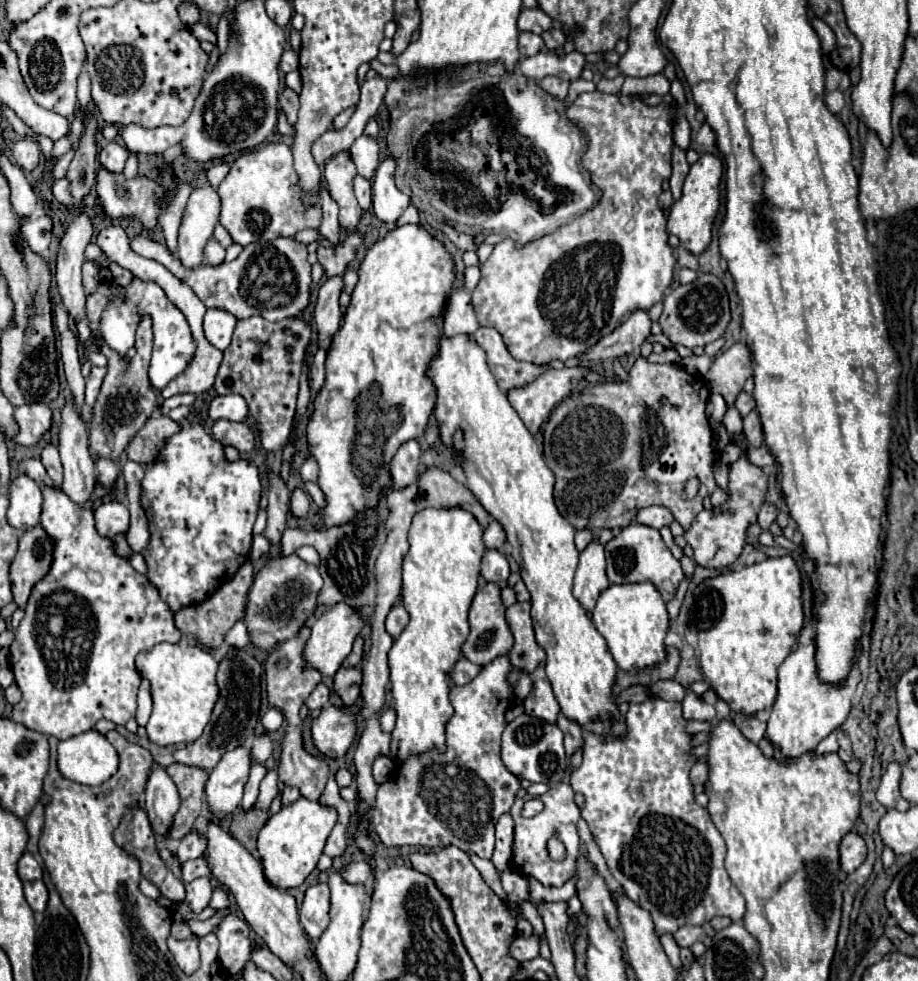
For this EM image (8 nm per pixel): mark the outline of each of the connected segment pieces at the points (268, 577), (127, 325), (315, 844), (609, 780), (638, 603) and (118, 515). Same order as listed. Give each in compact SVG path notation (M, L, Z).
M295 553L289 557L271 559L253 579L247 603L247 629L251 643L263 651L271 651L281 641L297 635L301 625L313 615L317 607L317 593L323 585L319 569L315 565L305 563Z
M133 277L131 283L127 283L125 287L121 287L123 299L111 299L99 319L99 327L93 335L89 335L87 343L97 341L105 341L113 351L117 351L119 355L127 355L127 351L133 347L135 343L135 331L137 325L143 317L151 317L153 321L153 357L151 357L151 365L149 365L149 379L151 383L157 383L159 389L163 389L169 381L173 381L177 375L181 375L189 363L195 357L195 349L197 349L197 341L193 339L191 327L185 319L185 315L177 309L175 303L171 303L165 295L165 291L151 281L143 281Z
M299 797L295 803L281 807L281 811L275 813L259 831L257 841L267 879L271 879L271 883L275 883L275 887L279 889L291 889L301 885L305 877L315 869L335 823L337 809L331 805L321 805L319 801Z
M649 699L645 703L631 703L629 711L627 711L627 725L629 725L629 735L627 739L623 741L615 741L611 737L597 737L597 735L591 735L587 733L585 735L585 749L583 749L583 763L579 769L575 769L571 773L571 787L575 793L581 793L585 797L585 803L581 807L581 817L587 821L591 833L593 833L593 839L595 843L599 845L613 877L619 881L619 885L625 889L625 893L635 901L639 903L643 909L647 909L655 921L655 929L659 935L663 933L675 933L681 925L701 925L703 921L709 921L711 917L715 915L721 915L721 917L731 917L733 921L739 921L745 913L745 899L743 895L737 891L737 887L731 883L727 871L725 871L725 865L723 865L723 859L725 859L725 841L721 837L721 833L717 831L717 827L713 825L711 817L709 817L709 811L701 805L697 805L695 801L695 791L693 791L693 783L691 783L691 777L689 777L689 771L691 767L697 763L697 757L691 755L691 735L687 733L687 719L683 719L683 711L681 711L681 703L669 703L669 701L663 701L663 699Z
M627 583L627 585L611 585L599 597L593 613L595 629L607 641L609 653L617 661L619 669L627 673L645 671L655 667L667 659L665 651L665 635L669 629L669 617L665 609L665 601L659 591L651 587L651 583Z
M119 501L101 503L95 511L95 525L99 535L115 537L119 533L127 533L129 529L129 509Z

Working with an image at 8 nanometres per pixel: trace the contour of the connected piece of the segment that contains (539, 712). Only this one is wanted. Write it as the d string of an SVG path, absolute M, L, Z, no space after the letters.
M535 677L533 691L525 699L525 713L539 717L547 723L555 723L559 711L561 711L561 707L553 695L553 689L551 689L551 683L547 681L547 677Z

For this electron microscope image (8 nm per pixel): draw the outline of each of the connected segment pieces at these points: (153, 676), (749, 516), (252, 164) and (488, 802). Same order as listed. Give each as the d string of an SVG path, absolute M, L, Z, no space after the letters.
M159 643L147 655L139 655L139 673L151 681L151 699L153 711L147 723L147 735L157 745L171 745L171 743L193 743L201 737L205 725L211 719L213 707L219 699L219 685L217 685L217 669L219 663L215 661L213 653L203 645L185 645L185 643Z
M743 433L735 435L733 443L743 449L743 455L729 467L729 487L727 487L729 499L721 507L703 509L695 517L691 527L683 533L685 541L693 547L695 563L709 567L709 569L727 567L739 557L739 553L743 551L745 541L747 541L747 529L749 529L749 525L753 525L757 521L757 515L759 515L761 505L765 503L765 495L767 495L769 475L761 467L757 467L749 461L749 455L747 455L749 443L747 443L745 435Z
M263 143L255 149L249 149L241 153L235 163L231 165L229 175L219 185L219 197L221 197L221 223L229 231L235 243L249 245L255 241L271 241L277 237L295 237L295 233L303 229L319 229L323 213L319 205L309 205L307 199L311 197L307 191L299 185L299 175L293 167L293 153L291 147L285 143Z
M507 655L491 661L471 683L451 687L453 717L447 723L447 751L429 751L419 757L411 757L397 767L397 771L377 789L375 807L371 811L373 825L381 841L393 845L423 845L423 847L447 847L455 845L461 851L475 853L481 859L491 859L495 849L495 825L501 815L509 813L517 791L519 779L501 761L501 735L507 727L505 711L507 703L515 697L515 687L509 683L509 673L521 671L511 665Z

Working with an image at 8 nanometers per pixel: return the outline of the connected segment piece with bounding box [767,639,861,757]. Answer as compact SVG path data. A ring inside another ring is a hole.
M815 639L809 645L797 645L779 667L779 693L767 721L767 739L773 745L779 745L785 757L799 757L805 751L815 749L821 739L825 739L833 729L841 727L851 711L851 701L861 681L859 645L851 661L851 671L841 683L823 683L819 679L815 651Z

